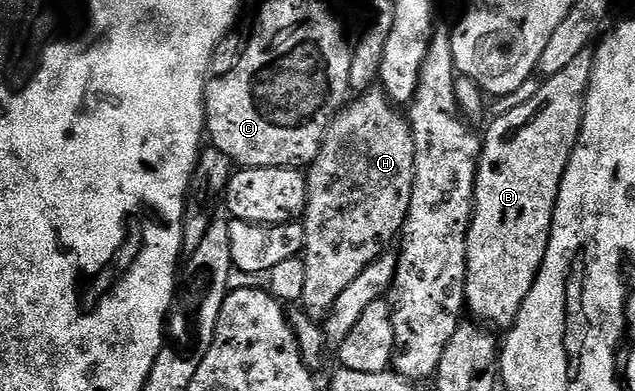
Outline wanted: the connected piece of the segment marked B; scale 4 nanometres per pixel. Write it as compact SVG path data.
M592 49L584 50L583 52L579 52L579 56L575 56L575 60L571 60L571 64L567 64L567 68L563 68L563 72L559 72L555 76L551 76L550 78L545 78L542 81L542 86L538 88L537 91L534 92L533 95L530 96L526 102L521 102L518 106L513 106L510 108L506 114L501 114L497 119L494 120L493 123L489 126L489 131L486 132L485 138L483 134L483 141L479 146L479 161L476 163L477 167L477 188L473 191L473 219L467 223L467 233L463 238L463 245L467 248L467 272L465 273L465 301L467 303L468 313L473 313L478 323L481 324L490 324L489 322L494 322L497 326L502 326L502 328L508 328L513 325L513 321L517 318L517 313L519 312L519 308L523 308L523 300L527 300L527 296L531 292L531 288L535 284L535 280L537 279L538 272L541 271L541 265L543 264L543 260L545 259L545 253L547 252L547 244L549 243L549 237L551 236L551 232L553 231L553 217L555 216L555 204L557 203L557 197L559 196L559 188L561 187L561 181L563 180L563 176L565 175L565 169L567 168L567 164L571 160L571 156L573 155L573 150L577 147L577 141L579 140L579 136L581 135L581 125L583 124L583 116L585 115L585 94L589 90L589 81L591 80L591 72L593 71L593 56L594 51Z

